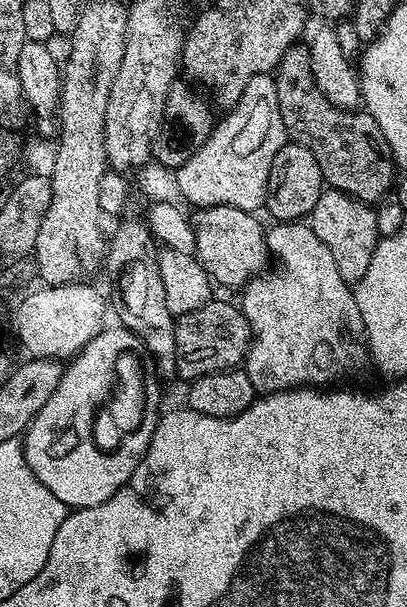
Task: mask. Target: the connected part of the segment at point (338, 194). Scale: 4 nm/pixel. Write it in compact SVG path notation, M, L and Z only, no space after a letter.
M326 189L308 216L312 233L316 233L316 237L328 245L332 257L336 257L336 269L340 269L340 277L344 277L344 281L351 285L358 284L364 277L380 238L378 215L374 210L371 204L353 199L342 191Z

